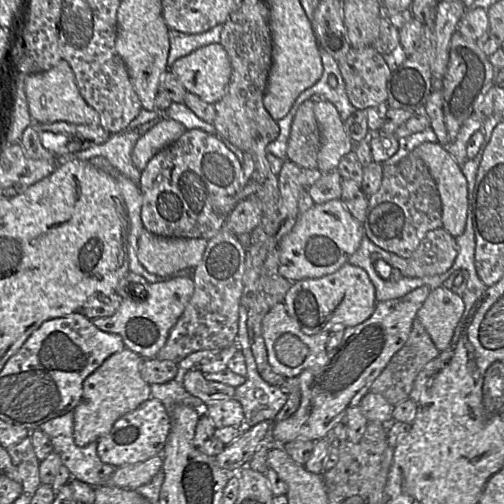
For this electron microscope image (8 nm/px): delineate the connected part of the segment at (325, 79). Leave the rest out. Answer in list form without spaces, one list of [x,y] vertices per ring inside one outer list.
[[[320,48],[320,56],[323,65],[321,78],[297,97],[290,110],[299,108],[300,105],[310,99],[311,96],[319,95],[323,97],[323,100],[330,101],[335,105],[344,121],[355,113],[357,109],[351,104],[347,96],[344,81],[339,70],[339,62],[323,48]]]

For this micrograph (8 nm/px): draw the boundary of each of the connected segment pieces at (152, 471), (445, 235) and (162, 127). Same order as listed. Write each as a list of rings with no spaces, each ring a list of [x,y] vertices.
[[[156,455],[143,462],[118,467],[110,476],[107,485],[119,488],[136,489],[148,484],[162,471],[163,458]]]
[[[443,228],[429,231],[407,259],[407,276],[421,278],[447,272],[458,255],[456,238]]]
[[[162,118],[149,131],[139,137],[133,150],[132,162],[142,171],[160,150],[175,142],[187,129],[178,121]]]

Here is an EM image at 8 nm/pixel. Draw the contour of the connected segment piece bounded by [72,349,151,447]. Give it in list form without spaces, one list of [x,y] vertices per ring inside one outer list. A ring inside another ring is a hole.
[[[124,349],[107,358],[84,380],[82,399],[72,411],[73,439],[77,446],[98,441],[118,419],[151,398],[150,384],[142,379],[139,370],[143,360],[137,353]]]

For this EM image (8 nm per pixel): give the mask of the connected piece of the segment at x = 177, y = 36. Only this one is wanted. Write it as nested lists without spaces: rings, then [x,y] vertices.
[[[216,26],[200,34],[185,34],[170,30],[170,50],[167,60],[168,70],[179,58],[182,58],[198,48],[210,44],[219,44],[221,26]]]

